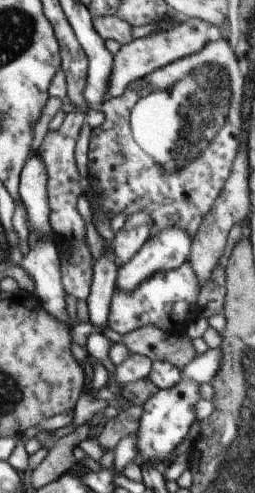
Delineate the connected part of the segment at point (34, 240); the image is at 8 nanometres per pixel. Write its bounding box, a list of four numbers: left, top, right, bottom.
[19,150,69,323]

